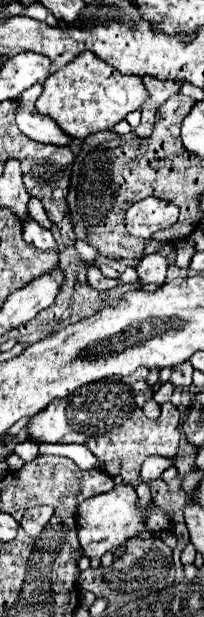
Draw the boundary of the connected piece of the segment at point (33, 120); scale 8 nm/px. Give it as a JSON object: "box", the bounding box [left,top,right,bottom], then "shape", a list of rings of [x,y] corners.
{"box":[16,84,72,144],"shape":[[[34,84],[32,88],[24,90],[18,96],[18,102],[20,102],[20,106],[16,108],[18,128],[30,140],[36,140],[42,144],[70,144],[72,142],[70,136],[64,136],[64,132],[60,132],[60,128],[56,128],[56,124],[52,124],[48,116],[40,116],[34,110],[34,102],[40,94],[42,94],[42,84]]]}

